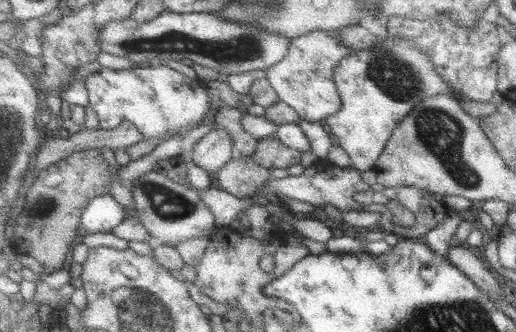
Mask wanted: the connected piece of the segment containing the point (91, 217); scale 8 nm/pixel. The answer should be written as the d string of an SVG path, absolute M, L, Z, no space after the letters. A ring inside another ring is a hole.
M111 193L95 197L82 215L83 233L110 233L124 219L125 207Z

